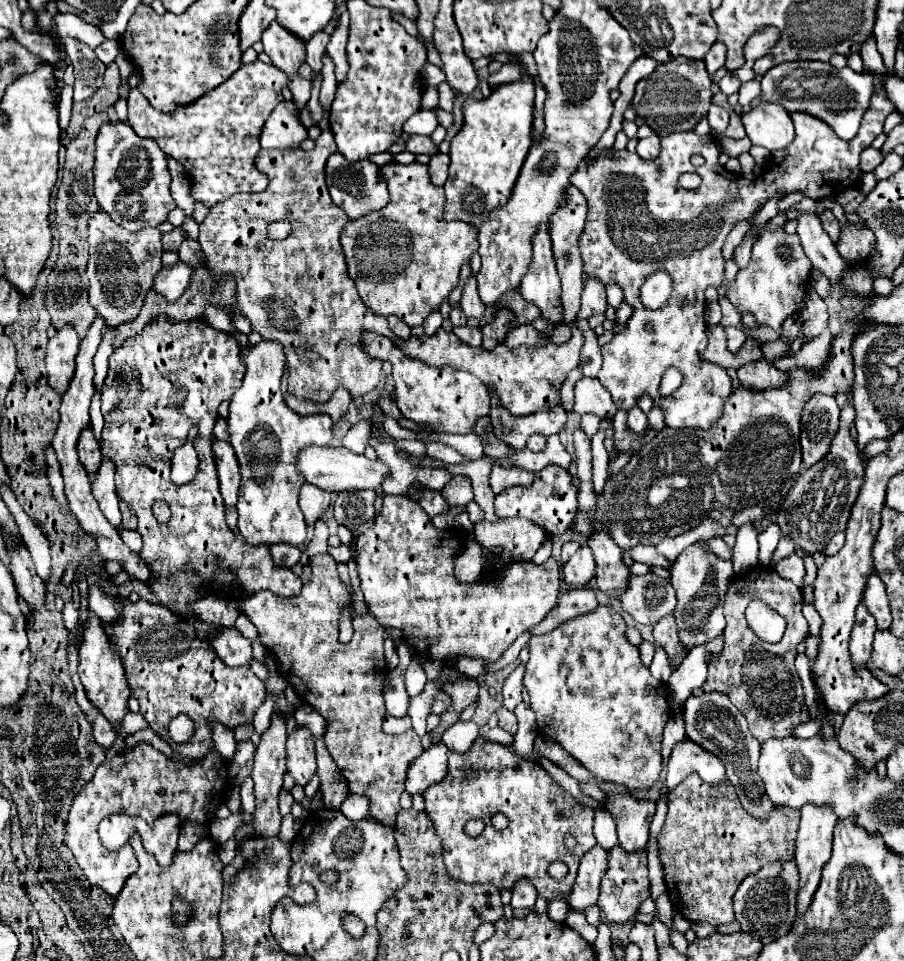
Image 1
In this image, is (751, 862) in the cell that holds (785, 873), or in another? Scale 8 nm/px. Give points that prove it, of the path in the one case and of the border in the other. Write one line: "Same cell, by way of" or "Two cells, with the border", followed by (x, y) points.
Two cells, with the border (735, 919), (733, 897), (742, 880), (750, 874), (759, 872), (766, 864), (777, 861), (784, 863), (794, 859)

